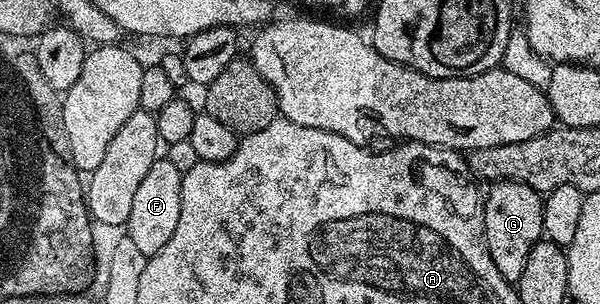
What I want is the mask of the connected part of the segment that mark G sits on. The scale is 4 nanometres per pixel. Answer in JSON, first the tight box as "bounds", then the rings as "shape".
{"bounds":[484,179,544,284],"shape":[[[499,179],[489,184],[490,192],[484,195],[484,233],[488,253],[492,253],[492,262],[500,269],[500,277],[509,283],[517,284],[520,273],[524,273],[524,265],[528,262],[528,253],[532,253],[532,245],[543,238],[542,222],[544,209],[543,192],[532,189],[520,181]]]}

